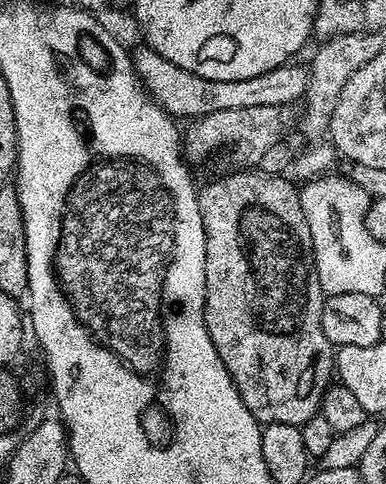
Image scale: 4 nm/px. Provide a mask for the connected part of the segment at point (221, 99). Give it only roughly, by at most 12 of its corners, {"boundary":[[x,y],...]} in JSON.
{"boundary":[[147,45],[131,57],[167,115],[195,121],[221,109],[288,109],[309,68],[289,61],[242,81],[178,69]]}

